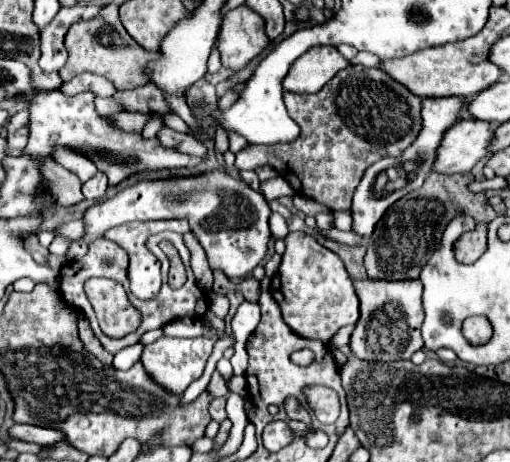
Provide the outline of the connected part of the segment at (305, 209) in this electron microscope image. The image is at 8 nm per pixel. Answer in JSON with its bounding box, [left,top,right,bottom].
[293,194,331,216]

